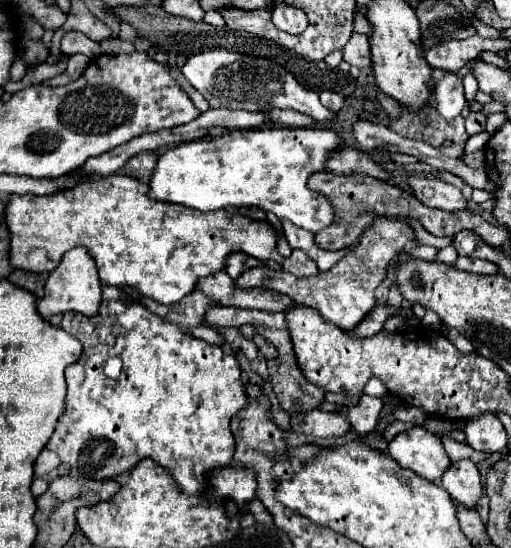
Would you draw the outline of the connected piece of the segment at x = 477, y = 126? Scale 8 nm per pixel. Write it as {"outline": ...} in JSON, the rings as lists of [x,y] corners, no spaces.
{"outline":[[[470,112],[470,114],[468,114],[468,118],[466,118],[466,132],[468,132],[470,136],[482,132],[484,126],[486,126],[486,116],[484,116],[482,112]]]}

